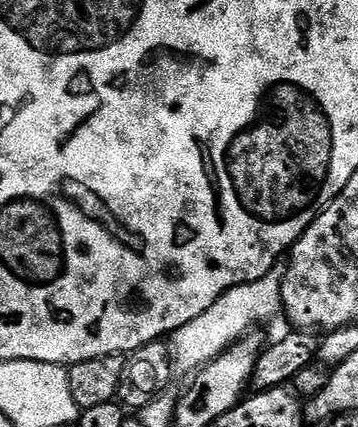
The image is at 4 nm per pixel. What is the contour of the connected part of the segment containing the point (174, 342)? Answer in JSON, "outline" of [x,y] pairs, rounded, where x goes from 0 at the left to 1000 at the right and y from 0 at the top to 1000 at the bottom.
{"outline":[[[777,621],[749,635],[723,658],[682,663],[665,672],[648,672],[634,686],[578,724],[578,733],[556,733],[545,752],[522,752],[500,773],[478,787],[478,829],[486,862],[497,871],[547,871],[553,864],[587,850],[592,841],[609,841],[620,827],[654,803],[665,803],[698,782],[726,756],[763,747],[788,735],[785,679],[791,677],[791,649],[796,625]]]}

